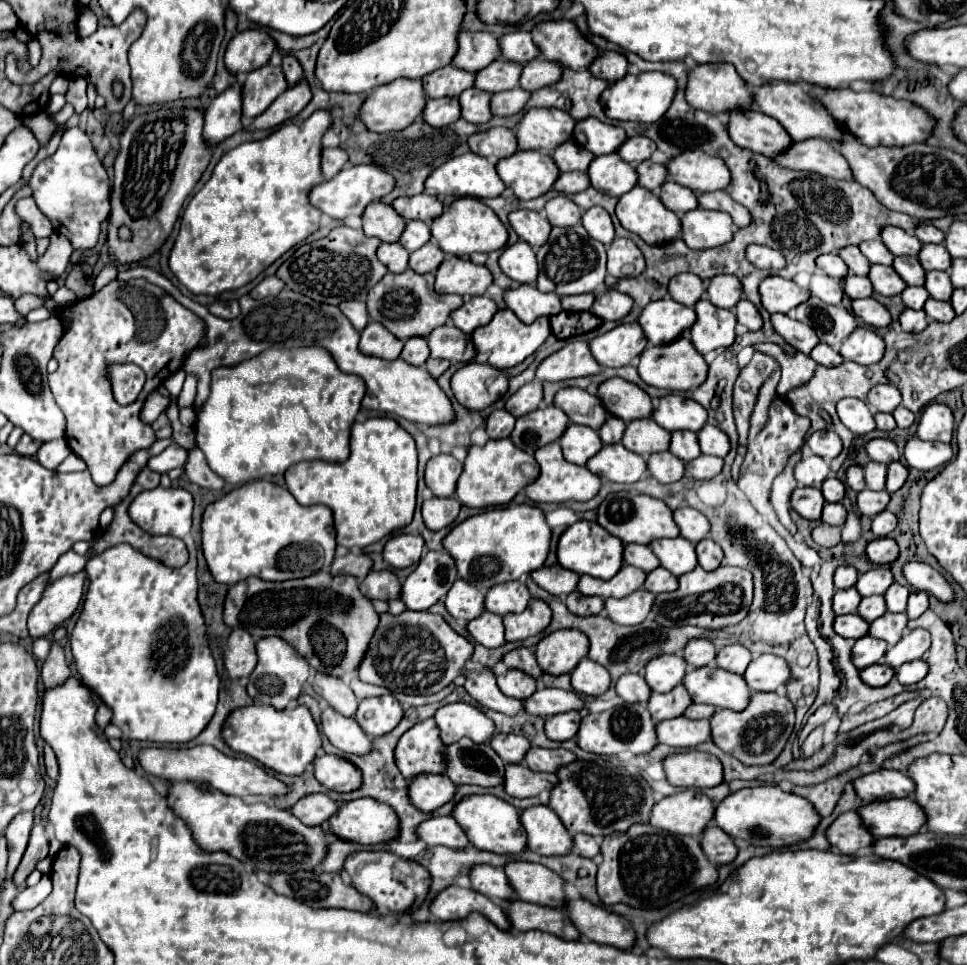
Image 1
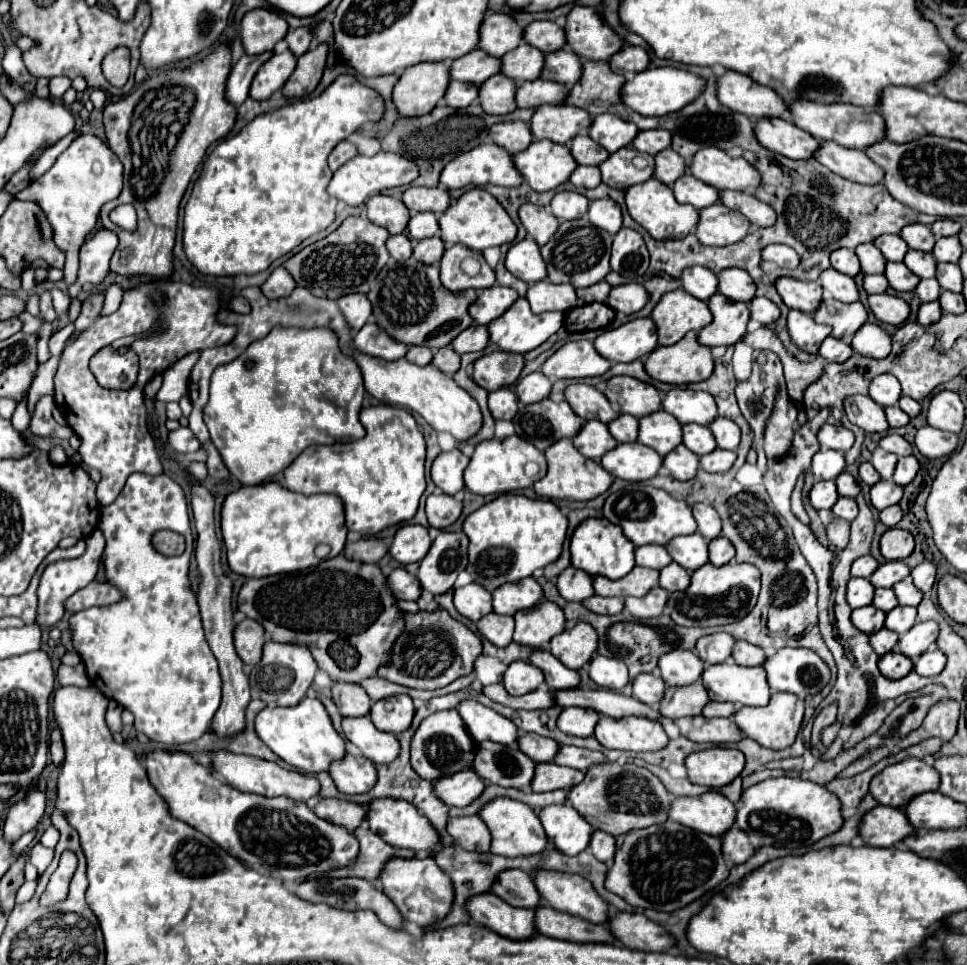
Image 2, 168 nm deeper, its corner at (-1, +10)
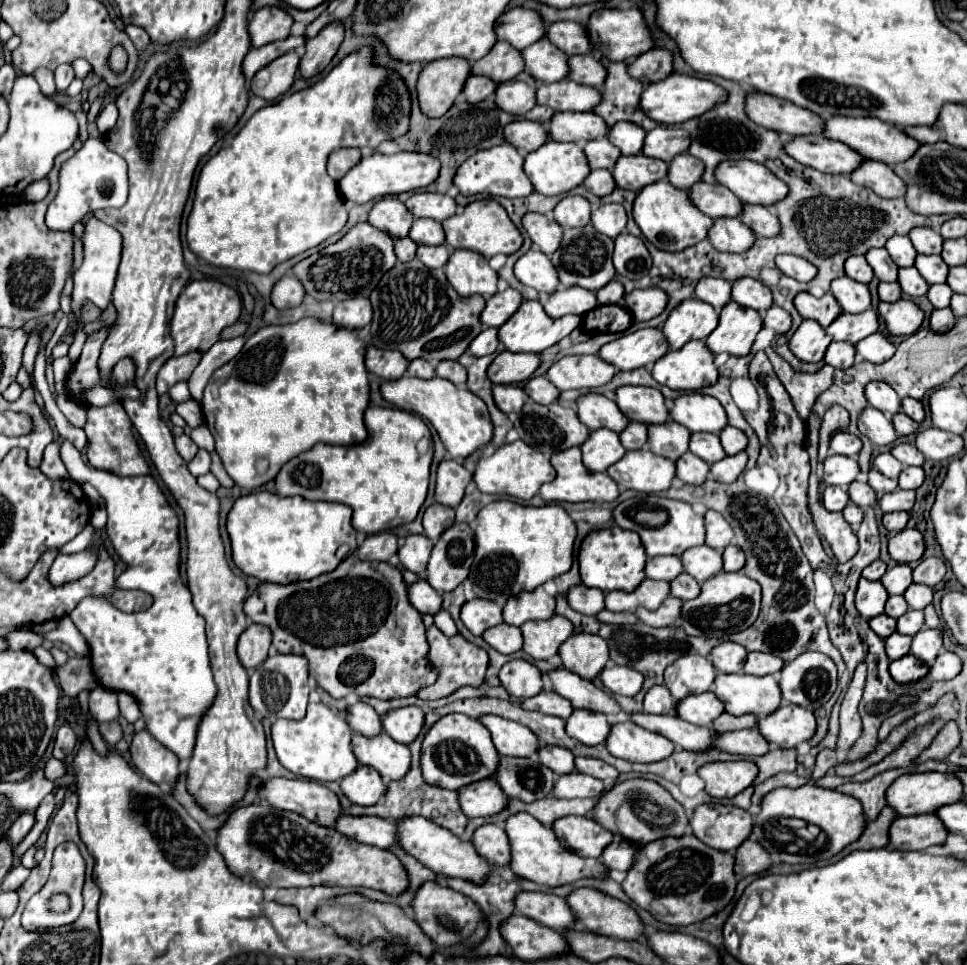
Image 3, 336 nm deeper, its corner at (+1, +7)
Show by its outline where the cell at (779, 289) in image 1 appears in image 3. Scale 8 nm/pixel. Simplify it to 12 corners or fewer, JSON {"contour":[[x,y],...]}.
{"contour":[[802,291],[794,307],[804,319],[814,319],[822,327],[842,311],[830,293],[814,297]]}

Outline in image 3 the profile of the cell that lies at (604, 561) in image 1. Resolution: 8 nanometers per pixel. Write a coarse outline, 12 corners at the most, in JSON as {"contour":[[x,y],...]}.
{"contour":[[590,531],[578,549],[582,583],[634,591],[644,579],[638,533]]}

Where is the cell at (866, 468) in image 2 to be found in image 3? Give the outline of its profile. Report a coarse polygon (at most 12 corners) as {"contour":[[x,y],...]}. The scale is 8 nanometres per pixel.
{"contour":[[876,469],[868,473],[868,485],[878,497],[898,487],[894,479],[884,477]]}

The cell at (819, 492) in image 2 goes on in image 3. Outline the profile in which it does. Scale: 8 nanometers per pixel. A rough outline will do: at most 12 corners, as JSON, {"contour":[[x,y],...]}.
{"contour":[[826,487],[822,503],[828,511],[842,511],[848,493],[842,487]]}

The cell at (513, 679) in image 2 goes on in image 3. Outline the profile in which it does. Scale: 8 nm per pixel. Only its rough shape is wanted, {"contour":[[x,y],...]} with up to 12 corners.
{"contour":[[524,659],[500,669],[510,697],[528,699],[542,691],[542,673]]}

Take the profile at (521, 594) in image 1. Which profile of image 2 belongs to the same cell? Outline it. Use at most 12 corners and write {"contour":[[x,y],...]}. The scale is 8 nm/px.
{"contour":[[534,578],[494,590],[494,612],[514,616],[544,600]]}

